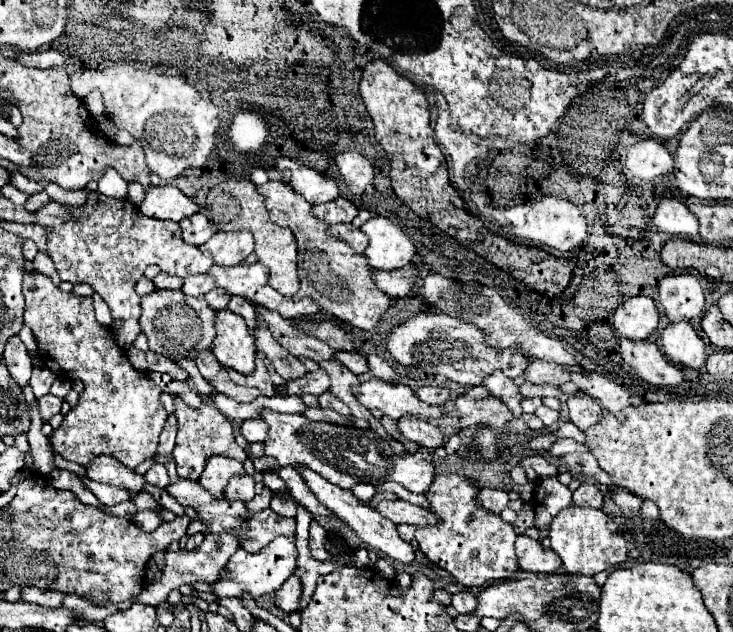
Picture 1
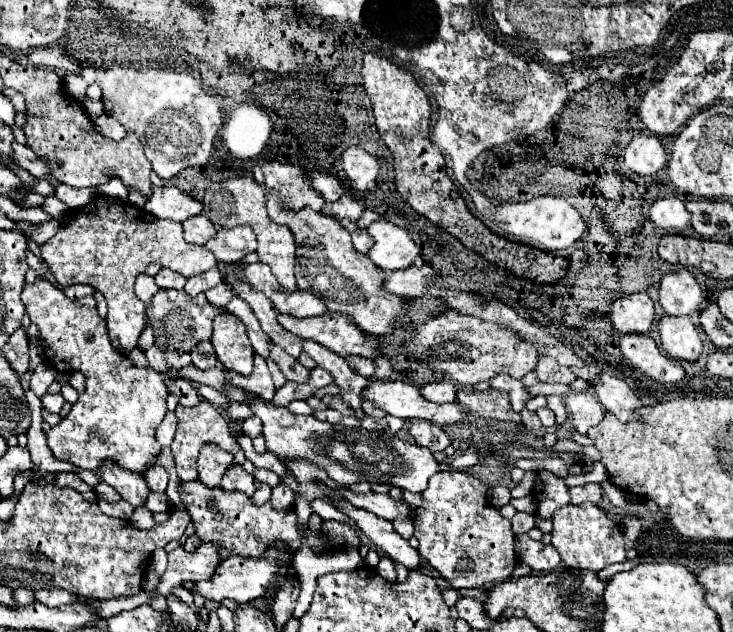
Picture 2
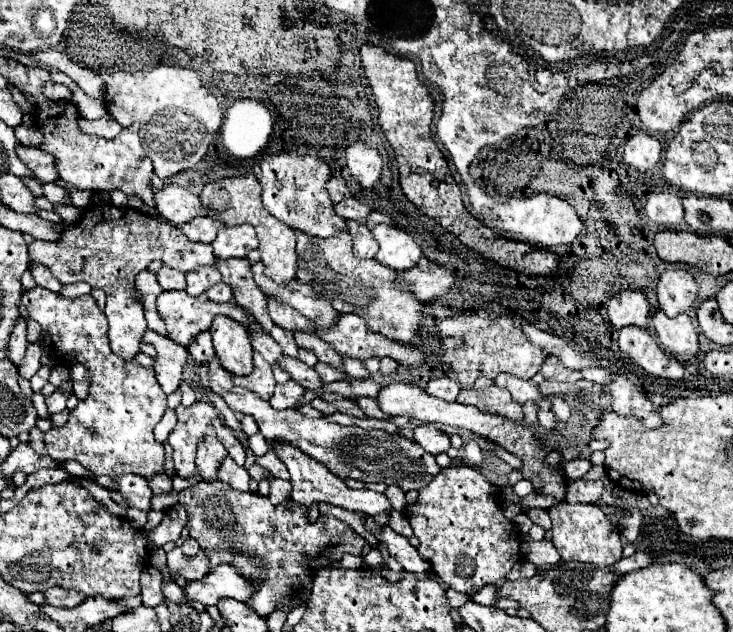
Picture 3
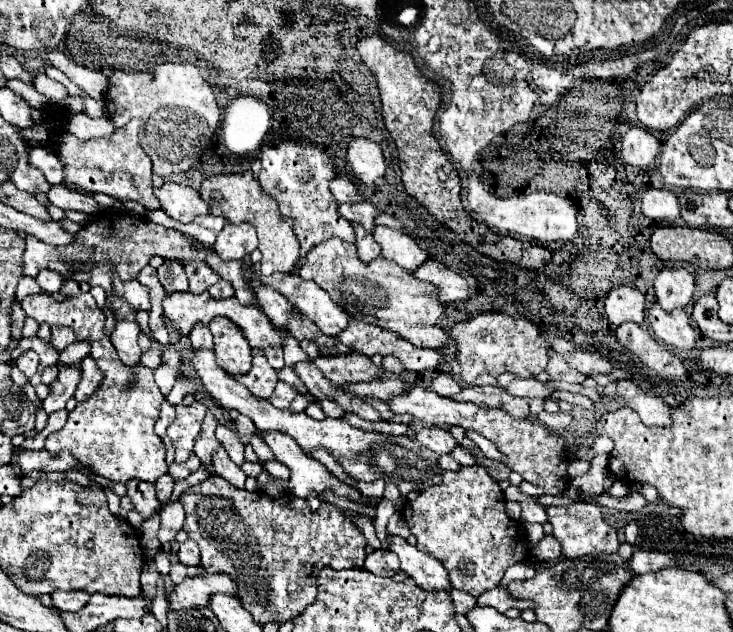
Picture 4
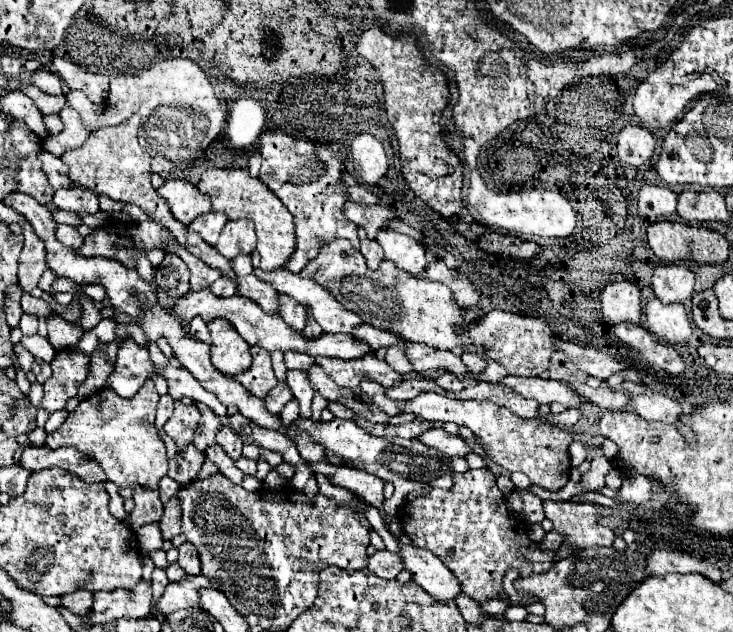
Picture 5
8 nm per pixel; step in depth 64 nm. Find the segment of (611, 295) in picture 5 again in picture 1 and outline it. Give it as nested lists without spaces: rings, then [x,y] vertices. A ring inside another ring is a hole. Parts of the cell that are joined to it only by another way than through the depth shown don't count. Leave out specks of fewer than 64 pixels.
[[[650,296],[628,298],[614,310],[614,328],[622,338],[646,340],[658,328],[658,310]]]

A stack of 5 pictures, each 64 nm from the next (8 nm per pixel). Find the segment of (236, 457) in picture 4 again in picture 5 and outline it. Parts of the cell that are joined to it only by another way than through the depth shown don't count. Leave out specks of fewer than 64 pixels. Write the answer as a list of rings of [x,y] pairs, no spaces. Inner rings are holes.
[[[224,426],[220,432],[218,432],[218,444],[224,448],[224,452],[232,458],[232,460],[238,460],[242,456],[242,438],[232,432],[232,428]]]

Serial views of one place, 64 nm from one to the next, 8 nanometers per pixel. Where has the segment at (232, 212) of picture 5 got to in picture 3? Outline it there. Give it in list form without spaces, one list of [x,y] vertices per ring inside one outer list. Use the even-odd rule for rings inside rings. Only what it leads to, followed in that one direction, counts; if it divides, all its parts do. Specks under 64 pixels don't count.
[[[254,174],[246,176],[232,176],[232,178],[222,178],[208,182],[200,194],[202,206],[210,218],[222,220],[224,224],[252,224],[258,232],[260,240],[260,254],[262,254],[262,264],[266,266],[266,276],[276,280],[278,284],[288,284],[294,280],[296,268],[298,268],[298,254],[296,254],[296,234],[288,224],[276,220],[262,204],[262,188],[256,180]]]

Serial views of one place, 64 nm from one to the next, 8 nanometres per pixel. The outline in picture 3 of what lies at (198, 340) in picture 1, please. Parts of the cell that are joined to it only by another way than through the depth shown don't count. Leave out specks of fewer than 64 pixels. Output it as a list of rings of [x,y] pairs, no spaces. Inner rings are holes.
[[[170,290],[170,292],[162,292],[162,294],[158,296],[156,306],[158,306],[158,312],[160,312],[162,320],[166,322],[168,338],[172,338],[174,342],[178,342],[180,346],[188,346],[188,344],[190,344],[190,340],[192,340],[196,334],[200,334],[200,332],[208,330],[208,328],[210,328],[212,318],[214,318],[214,316],[218,316],[218,314],[228,316],[228,318],[232,318],[232,320],[238,320],[238,322],[240,322],[240,324],[244,324],[244,326],[248,326],[248,322],[250,322],[250,316],[246,314],[246,310],[244,310],[244,308],[234,306],[232,302],[228,302],[228,304],[212,302],[206,294],[190,296],[190,294],[186,294],[186,292]]]

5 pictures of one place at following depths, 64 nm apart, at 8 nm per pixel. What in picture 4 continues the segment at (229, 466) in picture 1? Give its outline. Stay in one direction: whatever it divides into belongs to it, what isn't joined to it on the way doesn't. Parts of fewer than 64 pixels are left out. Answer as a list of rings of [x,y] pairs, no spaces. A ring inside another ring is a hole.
[[[208,410],[208,416],[204,418],[204,424],[202,424],[202,430],[200,430],[200,436],[196,438],[194,442],[194,452],[196,456],[208,466],[210,460],[212,460],[212,452],[220,448],[220,442],[216,442],[216,436],[214,436],[214,430],[218,426],[218,420],[214,416],[214,412]]]

